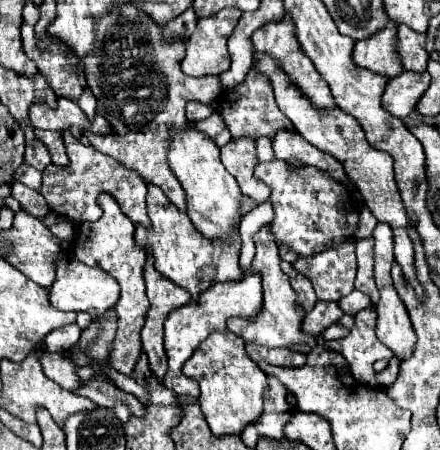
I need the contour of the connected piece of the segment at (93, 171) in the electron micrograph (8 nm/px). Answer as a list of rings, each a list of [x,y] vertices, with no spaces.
[[[63,131],[63,141],[67,147],[69,165],[67,167],[49,165],[43,171],[41,195],[45,197],[51,211],[73,221],[75,225],[79,225],[81,221],[97,221],[101,217],[101,207],[97,205],[97,195],[109,193],[117,199],[121,211],[133,223],[143,223],[145,227],[151,225],[151,221],[147,217],[147,209],[145,209],[147,187],[145,187],[145,181],[141,181],[141,177],[137,173],[133,173],[133,169],[125,169],[125,165],[121,165],[117,159],[103,155],[101,151],[93,149],[91,145],[83,145],[69,131]]]

